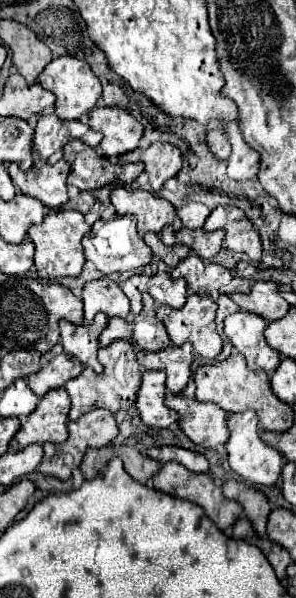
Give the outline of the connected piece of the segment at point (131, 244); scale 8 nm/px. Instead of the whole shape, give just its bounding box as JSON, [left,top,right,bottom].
[82,217,152,275]

